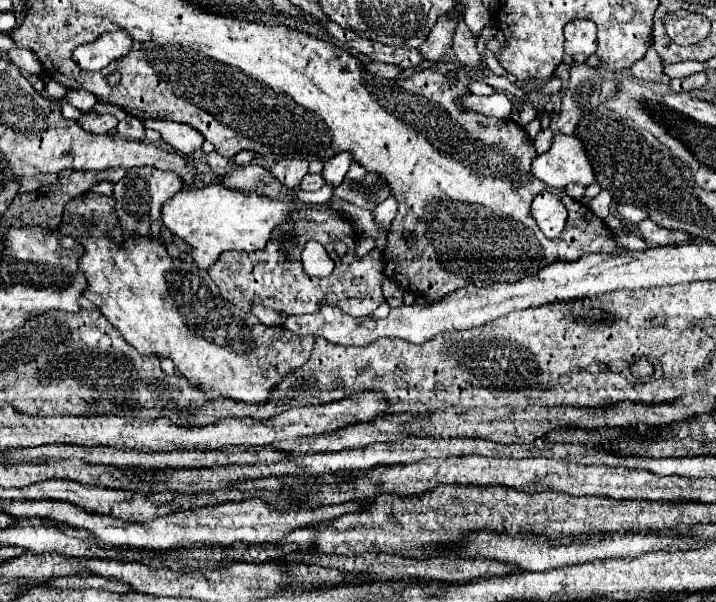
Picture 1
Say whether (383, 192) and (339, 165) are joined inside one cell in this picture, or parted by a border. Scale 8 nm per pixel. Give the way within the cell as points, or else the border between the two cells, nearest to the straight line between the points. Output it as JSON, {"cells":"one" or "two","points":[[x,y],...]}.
{"cells":"two","points":[[334,187],[337,187],[337,185],[340,185],[343,182],[343,179],[345,178],[347,171],[349,171],[351,165],[354,162]]}

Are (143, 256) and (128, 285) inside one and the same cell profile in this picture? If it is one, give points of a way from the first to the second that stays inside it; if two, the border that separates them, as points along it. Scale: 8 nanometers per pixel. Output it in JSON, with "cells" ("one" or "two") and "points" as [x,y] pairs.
{"cells":"one","points":[[141,268],[143,278],[133,278]]}

